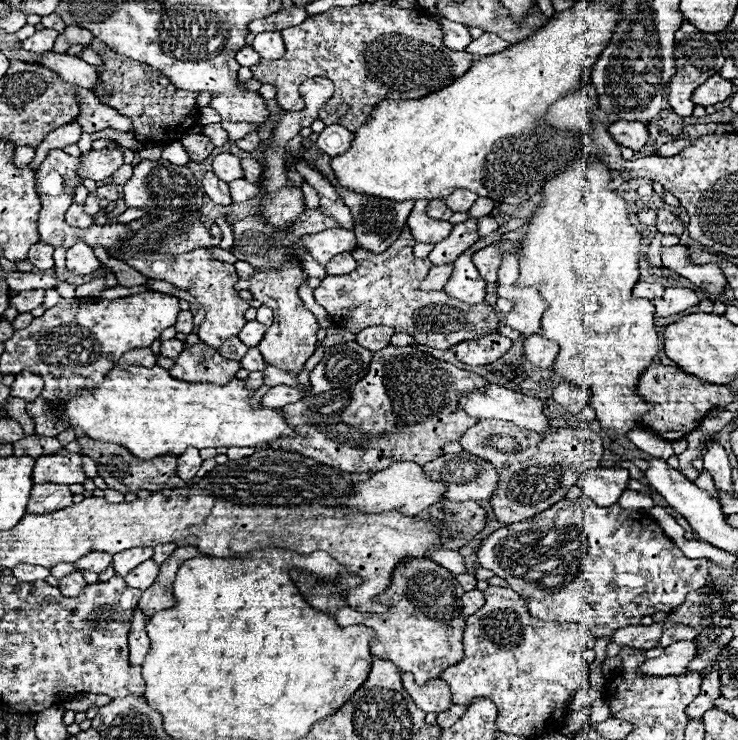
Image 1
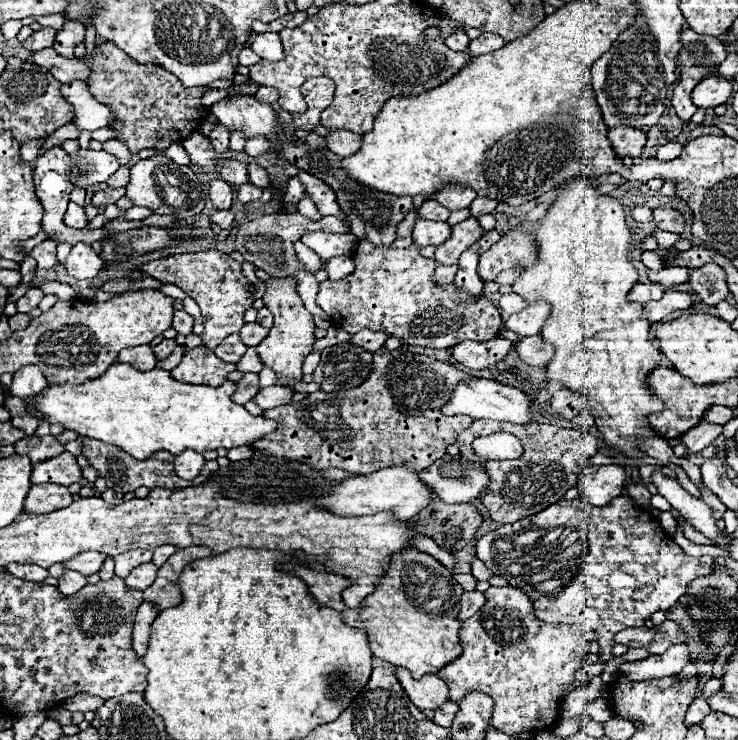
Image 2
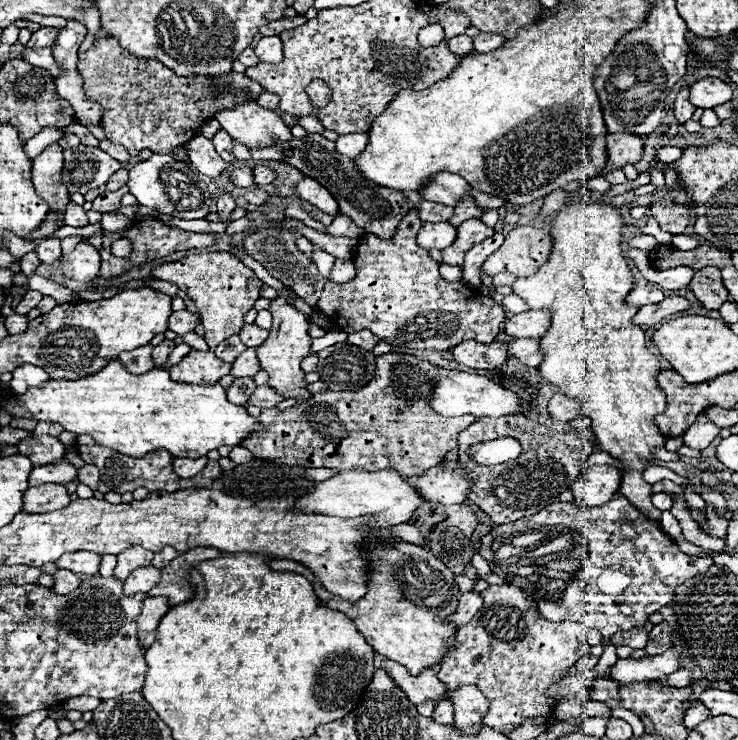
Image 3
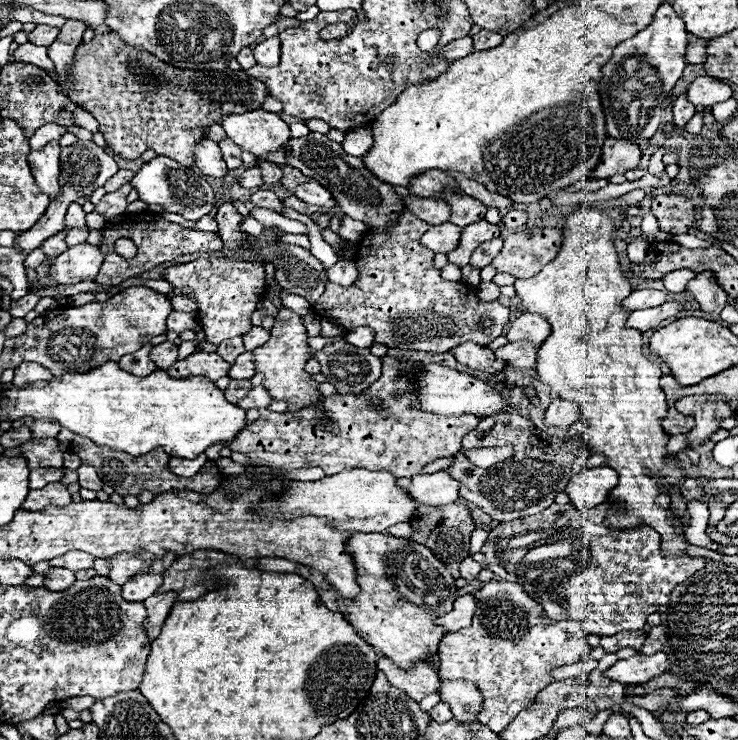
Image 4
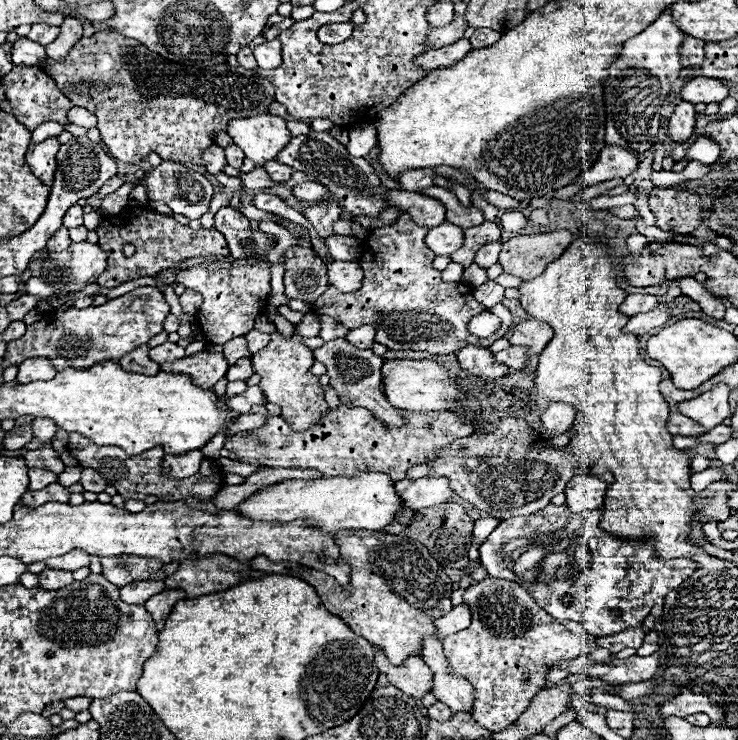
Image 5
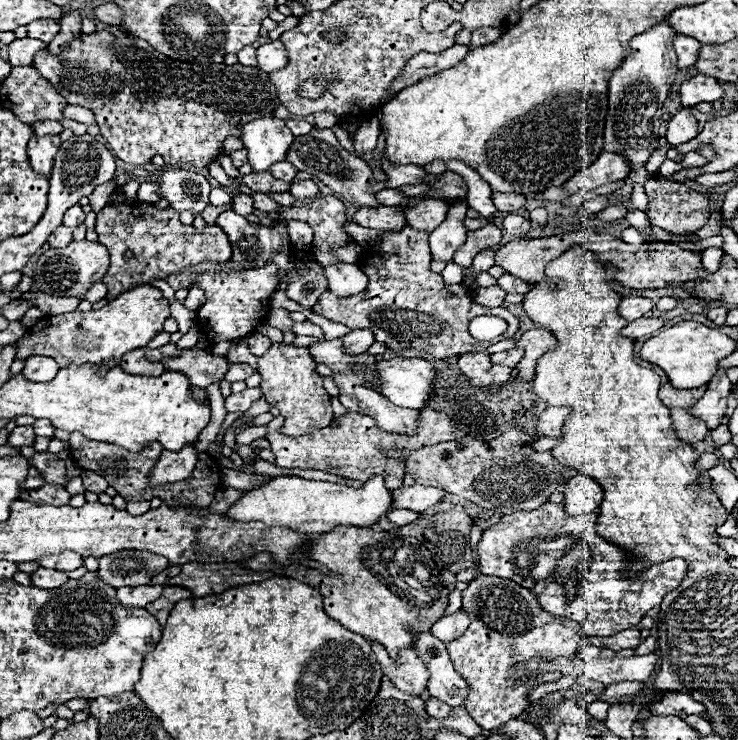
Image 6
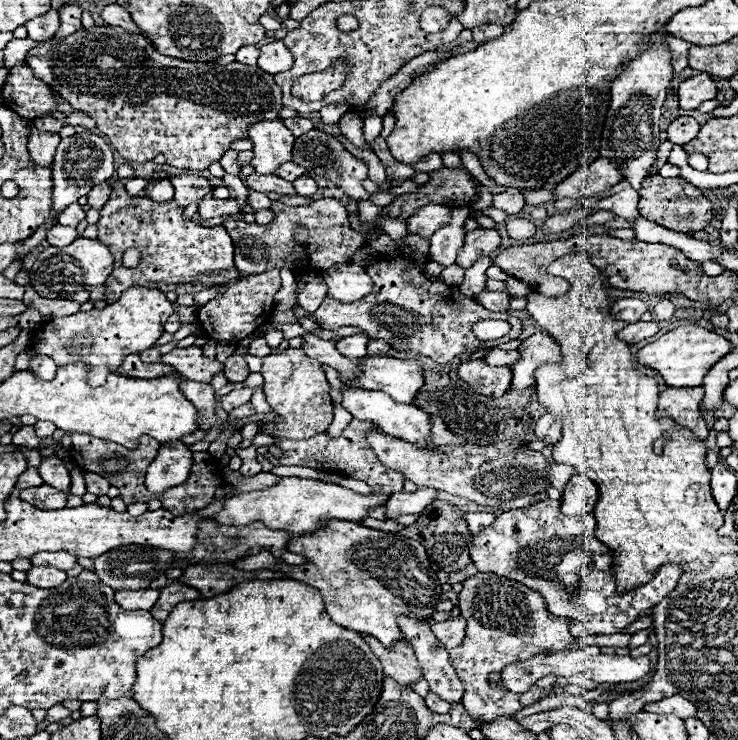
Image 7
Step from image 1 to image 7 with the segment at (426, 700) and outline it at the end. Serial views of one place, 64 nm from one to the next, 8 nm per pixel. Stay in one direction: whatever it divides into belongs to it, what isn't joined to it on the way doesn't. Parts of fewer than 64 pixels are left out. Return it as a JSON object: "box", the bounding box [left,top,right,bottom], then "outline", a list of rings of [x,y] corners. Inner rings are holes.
{"box":[360,634,422,686],"outline":[[[360,634],[360,636],[366,640],[366,644],[372,648],[372,652],[382,662],[386,676],[394,678],[402,686],[410,686],[412,682],[416,682],[422,676],[420,666],[414,658],[414,652],[406,640],[400,640],[392,648],[386,648],[370,634]]]}

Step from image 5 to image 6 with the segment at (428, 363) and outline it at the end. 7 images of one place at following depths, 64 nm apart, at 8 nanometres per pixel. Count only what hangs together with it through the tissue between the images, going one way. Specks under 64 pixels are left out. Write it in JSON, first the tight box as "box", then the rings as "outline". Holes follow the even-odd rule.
{"box":[370,358,434,410],"outline":[[[420,358],[378,360],[376,362],[376,376],[378,376],[378,384],[376,386],[370,386],[370,388],[378,388],[380,394],[384,394],[396,406],[406,406],[406,408],[422,410],[426,406],[428,396],[432,394],[434,370],[432,370],[432,364],[430,362],[420,360]]]}

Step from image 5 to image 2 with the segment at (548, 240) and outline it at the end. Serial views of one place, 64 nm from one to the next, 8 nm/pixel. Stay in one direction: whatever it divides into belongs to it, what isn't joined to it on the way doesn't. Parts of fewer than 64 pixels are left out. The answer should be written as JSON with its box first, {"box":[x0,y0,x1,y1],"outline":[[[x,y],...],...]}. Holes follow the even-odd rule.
{"box":[478,226,537,280],"outline":[[[518,226],[504,234],[496,246],[480,256],[478,274],[482,280],[494,280],[496,274],[514,266],[524,270],[537,262],[537,250],[534,234]]]}

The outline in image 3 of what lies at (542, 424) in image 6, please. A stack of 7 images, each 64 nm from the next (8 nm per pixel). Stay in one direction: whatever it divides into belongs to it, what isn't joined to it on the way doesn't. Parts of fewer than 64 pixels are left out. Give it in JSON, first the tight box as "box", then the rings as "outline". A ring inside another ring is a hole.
{"box":[548,392,582,422],"outline":[[[558,392],[550,398],[548,412],[550,412],[552,420],[556,420],[556,422],[570,422],[582,414],[582,406],[576,400],[566,398],[564,394]]]}

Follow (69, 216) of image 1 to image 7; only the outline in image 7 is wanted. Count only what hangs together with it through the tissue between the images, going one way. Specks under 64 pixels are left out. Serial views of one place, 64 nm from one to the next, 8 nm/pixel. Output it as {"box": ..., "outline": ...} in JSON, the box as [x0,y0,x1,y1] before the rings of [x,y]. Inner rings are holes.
{"box":[58,204,86,226],"outline":[[[70,204],[66,210],[62,210],[60,214],[58,214],[58,222],[62,224],[62,226],[78,226],[78,222],[84,218],[86,214],[84,214],[84,210],[82,210],[82,206],[80,204]]]}

